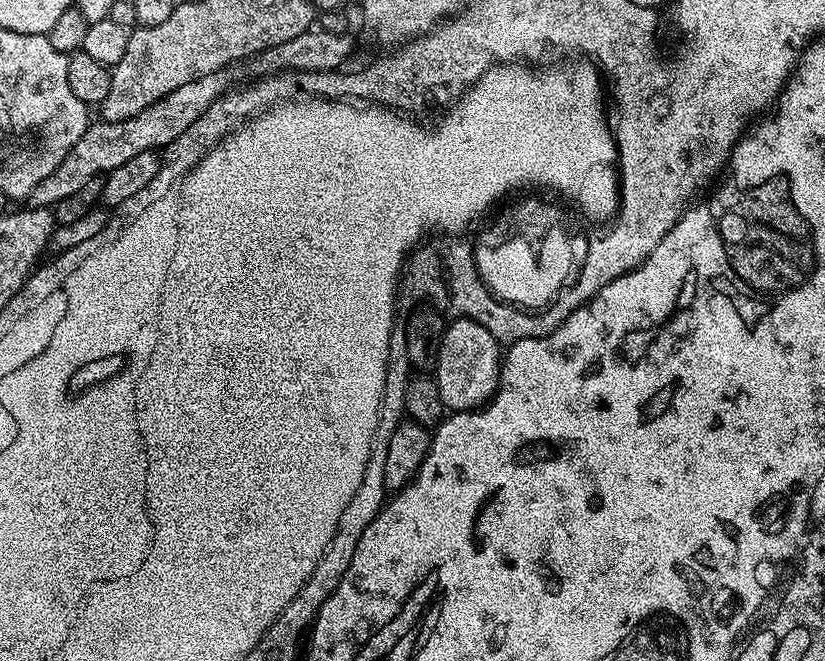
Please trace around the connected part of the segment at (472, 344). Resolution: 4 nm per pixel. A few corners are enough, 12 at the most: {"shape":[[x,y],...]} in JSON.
{"shape":[[473,320],[440,336],[434,379],[449,413],[500,384],[502,348]]}

